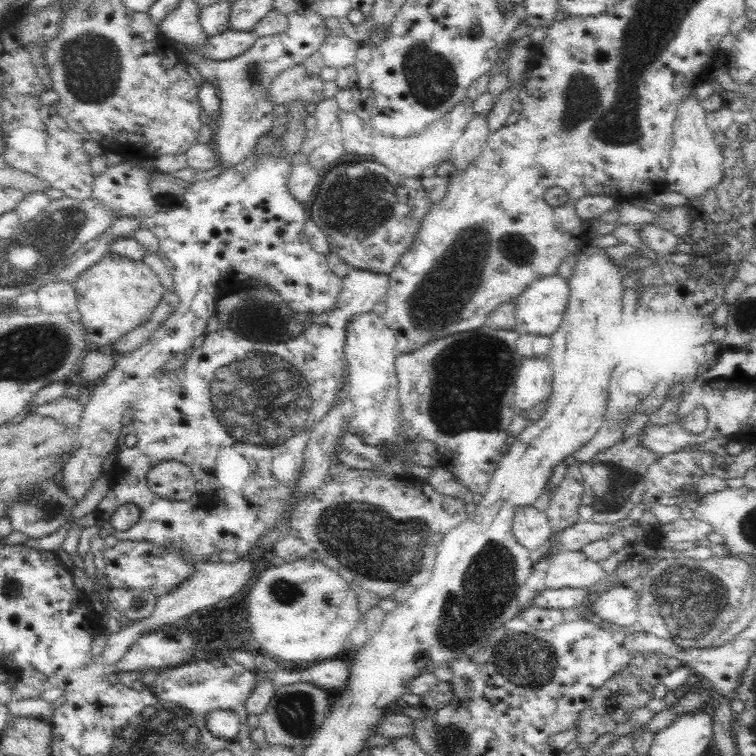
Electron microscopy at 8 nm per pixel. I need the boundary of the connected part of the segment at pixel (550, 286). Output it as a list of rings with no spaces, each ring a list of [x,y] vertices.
[[[560,275],[533,281],[514,303],[518,330],[549,337],[560,326],[568,300],[568,282]]]

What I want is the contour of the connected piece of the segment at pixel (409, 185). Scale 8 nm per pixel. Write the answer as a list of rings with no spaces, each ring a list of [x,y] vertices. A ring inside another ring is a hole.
[[[351,159],[324,172],[313,200],[307,205],[310,218],[325,235],[328,247],[344,262],[362,270],[390,274],[399,258],[411,247],[421,221],[434,204],[435,187],[432,180],[413,180],[392,174],[378,163]]]

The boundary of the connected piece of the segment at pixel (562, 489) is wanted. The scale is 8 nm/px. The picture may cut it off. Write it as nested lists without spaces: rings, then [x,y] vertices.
[[[575,461],[567,462],[564,479],[550,496],[550,506],[545,510],[551,522],[551,538],[554,538],[566,526],[572,526],[579,521],[576,510],[580,506],[580,498],[583,494],[582,481],[579,464]]]

